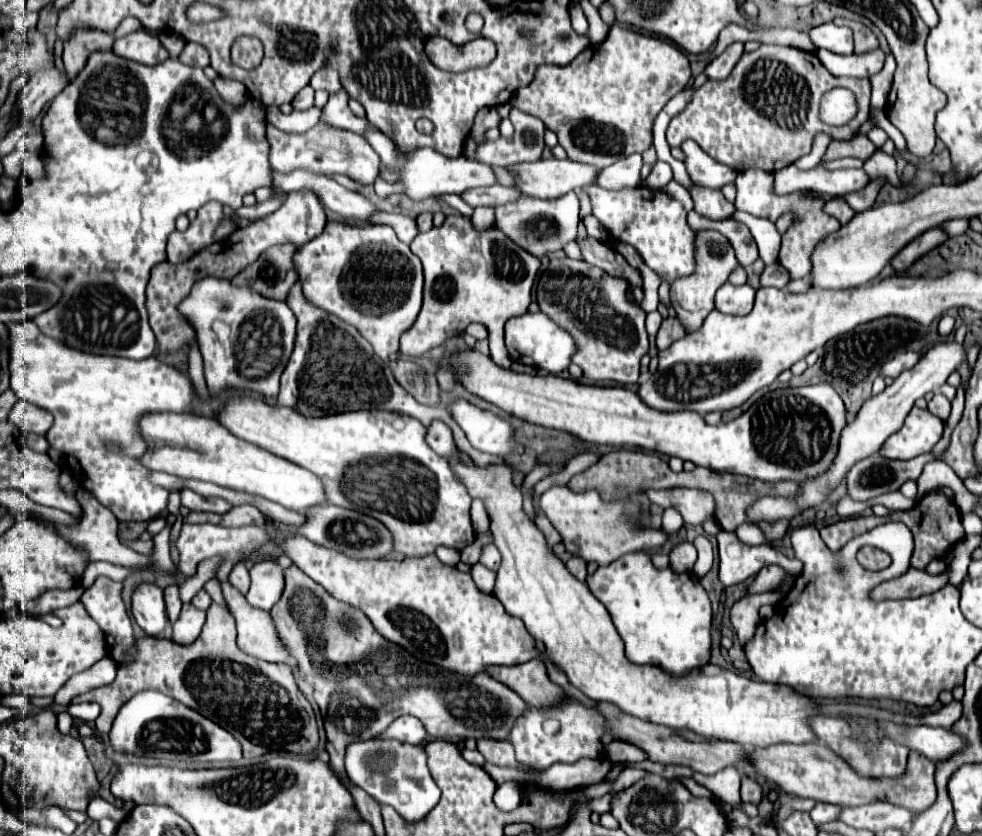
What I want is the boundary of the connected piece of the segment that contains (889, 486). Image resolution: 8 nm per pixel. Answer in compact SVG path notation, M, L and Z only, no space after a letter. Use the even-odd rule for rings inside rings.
M873 454L851 468L847 476L847 494L853 500L867 502L879 494L899 490L903 482L917 480L923 472L923 466L931 460L935 460L933 454L921 454L919 458L907 462L887 460Z

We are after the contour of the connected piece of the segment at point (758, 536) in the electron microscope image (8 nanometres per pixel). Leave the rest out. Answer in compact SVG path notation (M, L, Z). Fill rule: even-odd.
M744 523L738 526L735 532L738 539L747 545L750 546L760 544L771 545L771 542L765 539L761 530L755 525Z

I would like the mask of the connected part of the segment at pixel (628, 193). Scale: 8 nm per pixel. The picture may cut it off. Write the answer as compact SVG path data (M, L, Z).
M591 184L587 192L591 198L593 216L601 220L601 224L611 232L615 240L631 244L643 256L645 264L653 268L661 278L667 278L669 282L673 282L675 278L681 278L693 272L695 232L689 228L687 212L677 200L669 198L661 190L651 190L647 186L615 192L615 190L605 190L601 186Z

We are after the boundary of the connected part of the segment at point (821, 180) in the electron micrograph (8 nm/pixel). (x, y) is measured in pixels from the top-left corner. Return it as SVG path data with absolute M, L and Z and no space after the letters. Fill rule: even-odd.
M795 164L775 172L775 192L789 194L795 190L813 190L829 196L845 196L869 184L863 170L799 170Z

